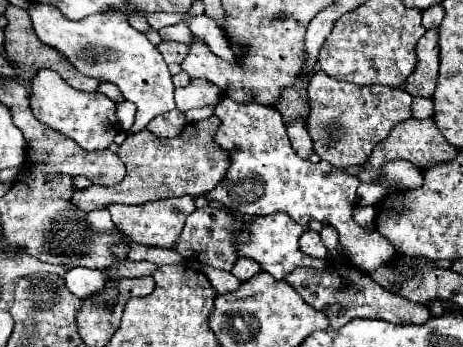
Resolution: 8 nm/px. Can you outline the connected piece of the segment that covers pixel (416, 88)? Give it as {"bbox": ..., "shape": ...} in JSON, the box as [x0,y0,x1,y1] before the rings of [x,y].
{"bbox":[405,29,439,97],"shape":[[[429,29],[417,43],[419,65],[415,73],[409,75],[405,91],[413,97],[431,97],[435,91],[437,75],[439,75],[439,45],[437,45],[437,29]]]}

